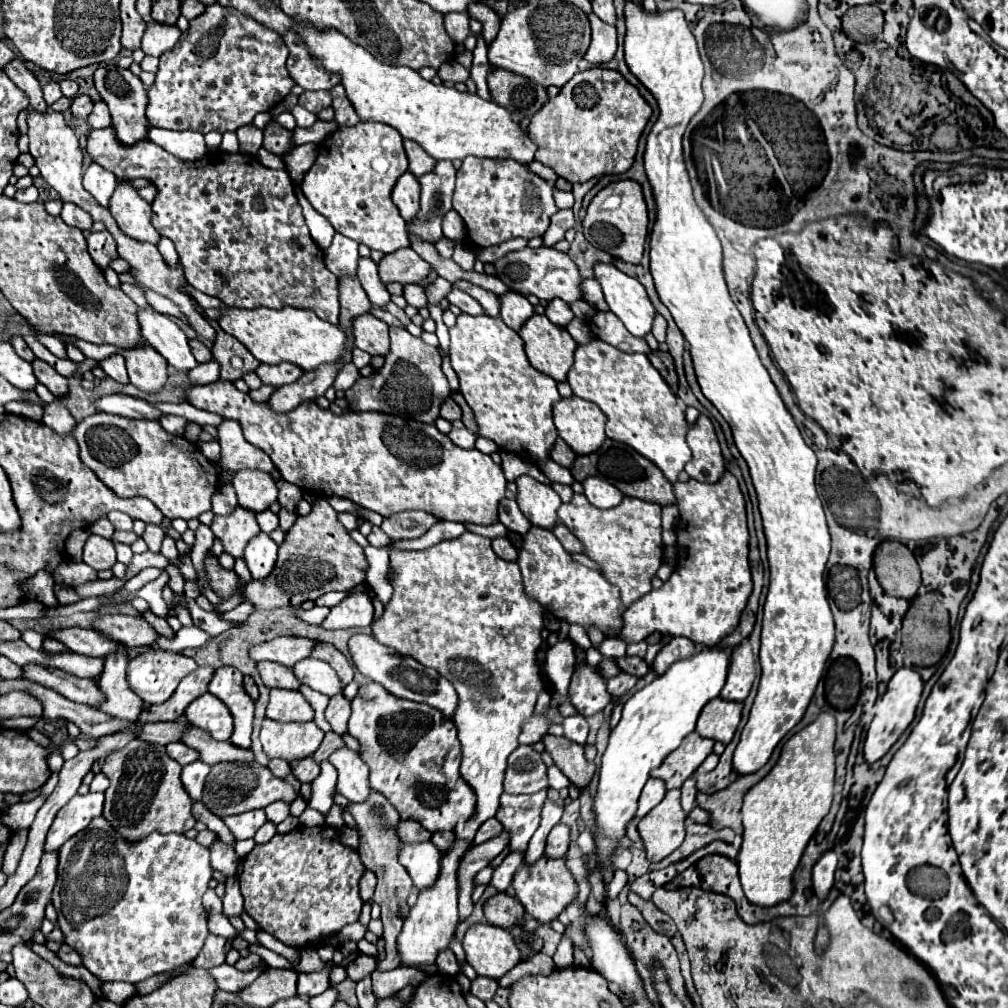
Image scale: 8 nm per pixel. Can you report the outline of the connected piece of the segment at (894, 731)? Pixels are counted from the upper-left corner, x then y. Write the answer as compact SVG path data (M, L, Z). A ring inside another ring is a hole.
M903 667L891 677L885 695L881 697L881 701L875 703L875 715L871 723L865 727L867 735L863 741L863 757L867 763L875 763L877 759L881 759L889 751L889 747L901 737L901 733L909 727L909 723L915 719L915 709L919 705L921 691L923 691L923 681L915 669Z

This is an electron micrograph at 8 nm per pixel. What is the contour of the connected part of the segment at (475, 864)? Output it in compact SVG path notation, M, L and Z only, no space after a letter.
M503 829L497 837L471 847L463 859L461 859L461 867L459 867L459 919L465 921L471 911L473 911L473 901L471 901L471 893L473 893L473 877L489 865L491 859L495 859L505 847L509 845L509 833Z

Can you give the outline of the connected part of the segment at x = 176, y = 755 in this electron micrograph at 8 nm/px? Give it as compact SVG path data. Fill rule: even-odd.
M179 741L167 745L167 755L171 755L171 759L175 759L179 765L189 765L191 761L199 759L199 753L195 749L191 749Z

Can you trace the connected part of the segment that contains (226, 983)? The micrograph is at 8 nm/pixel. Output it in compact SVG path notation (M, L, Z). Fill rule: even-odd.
M225 963L225 965L213 967L209 973L215 977L215 981L217 981L219 989L229 991L229 993L241 993L241 989L243 989L243 987L247 987L247 985L251 985L263 969L265 969L265 965L243 973L243 971L237 971L235 967L231 967L231 965L227 965L227 963Z

